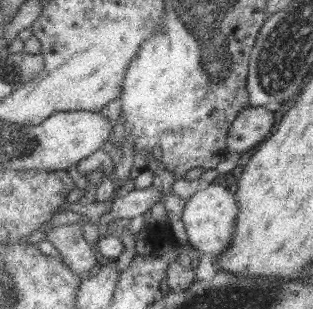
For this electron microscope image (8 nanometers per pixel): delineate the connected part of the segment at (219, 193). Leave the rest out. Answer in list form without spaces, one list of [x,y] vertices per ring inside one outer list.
[[[221,180],[196,190],[185,203],[183,210],[183,222],[191,245],[202,254],[211,255],[213,258],[222,255],[233,240],[238,210],[235,195]]]

